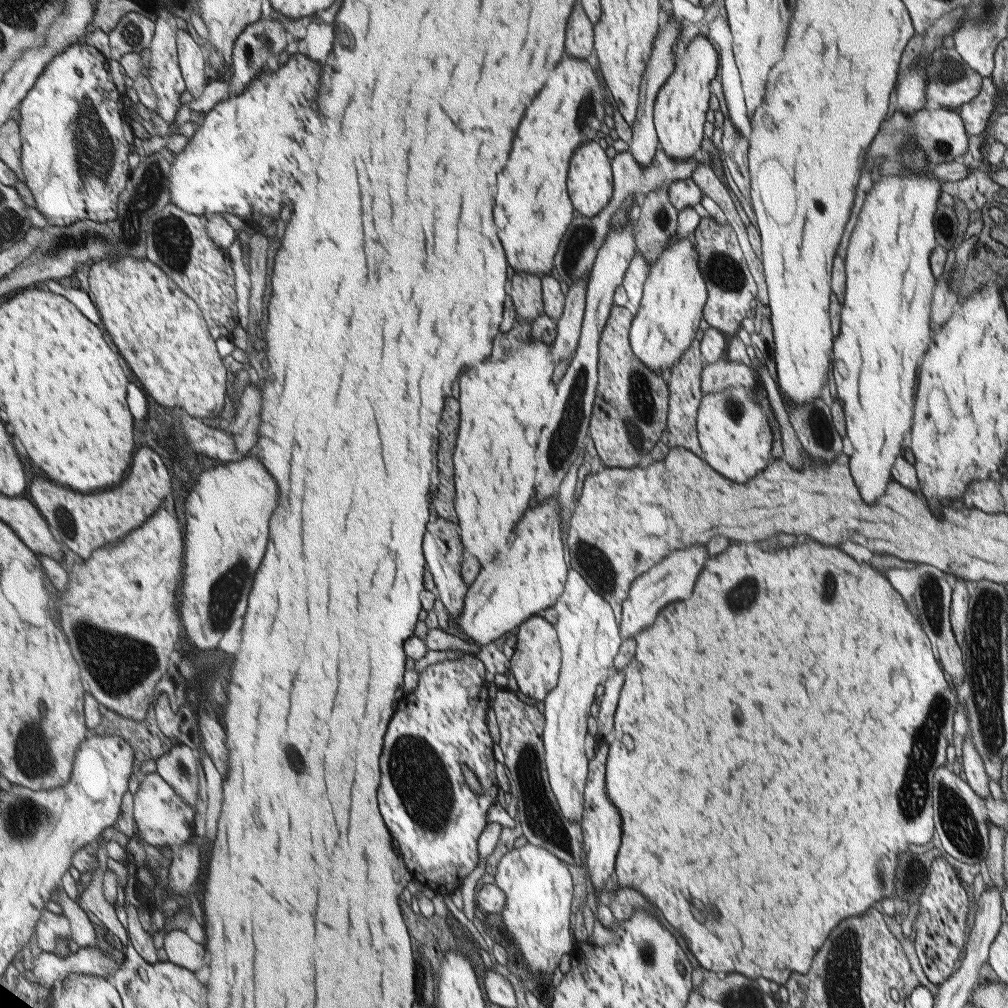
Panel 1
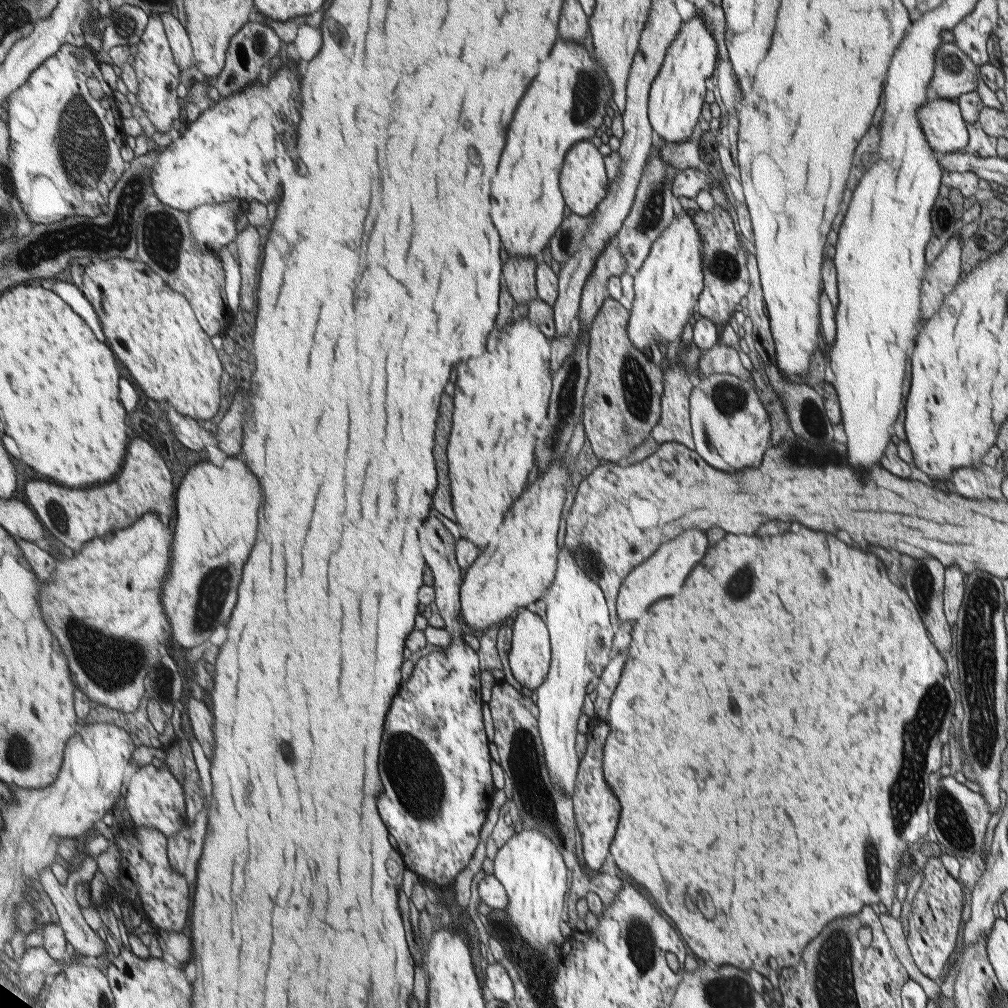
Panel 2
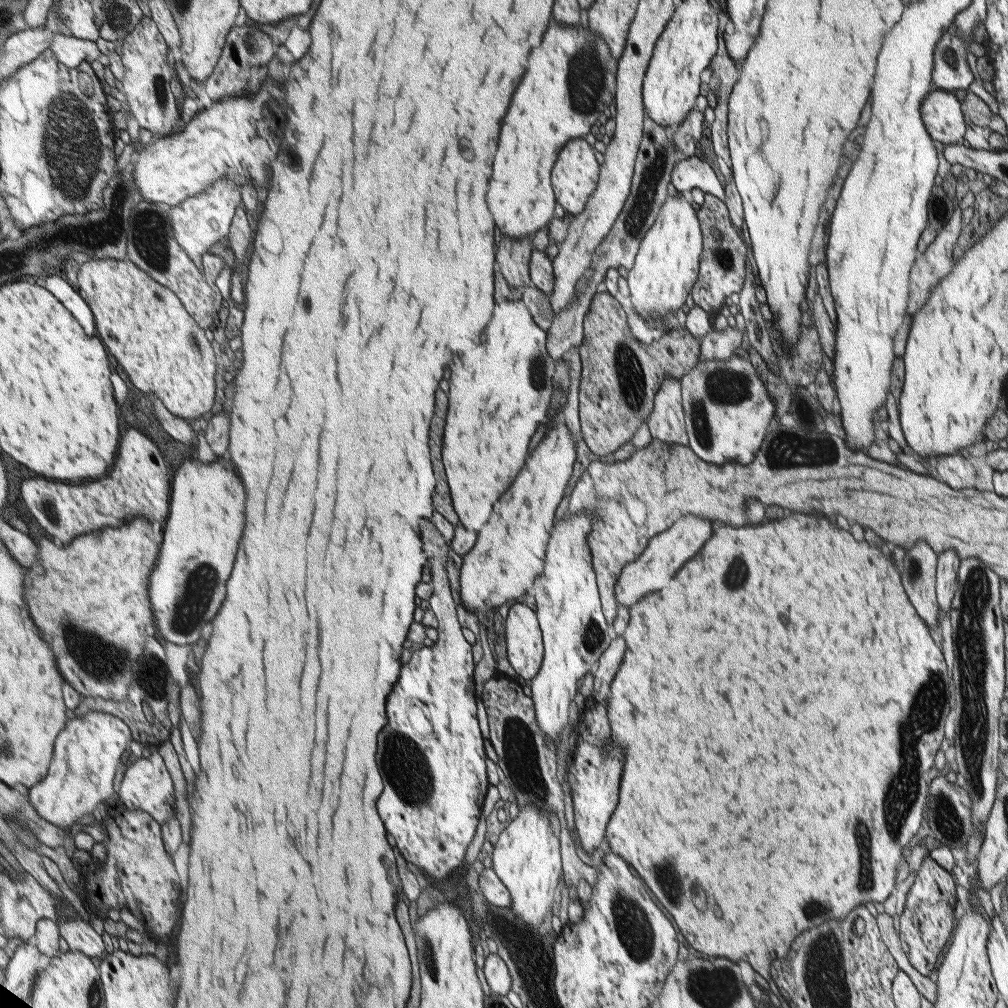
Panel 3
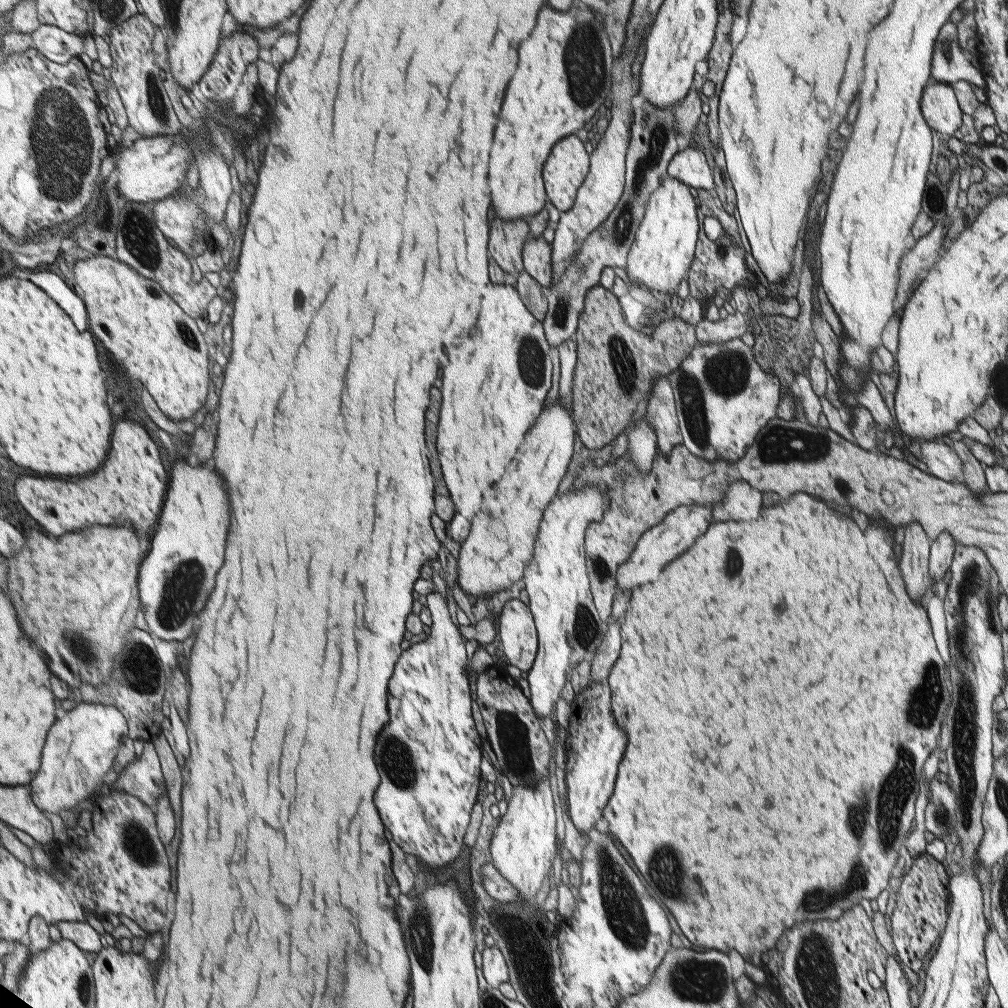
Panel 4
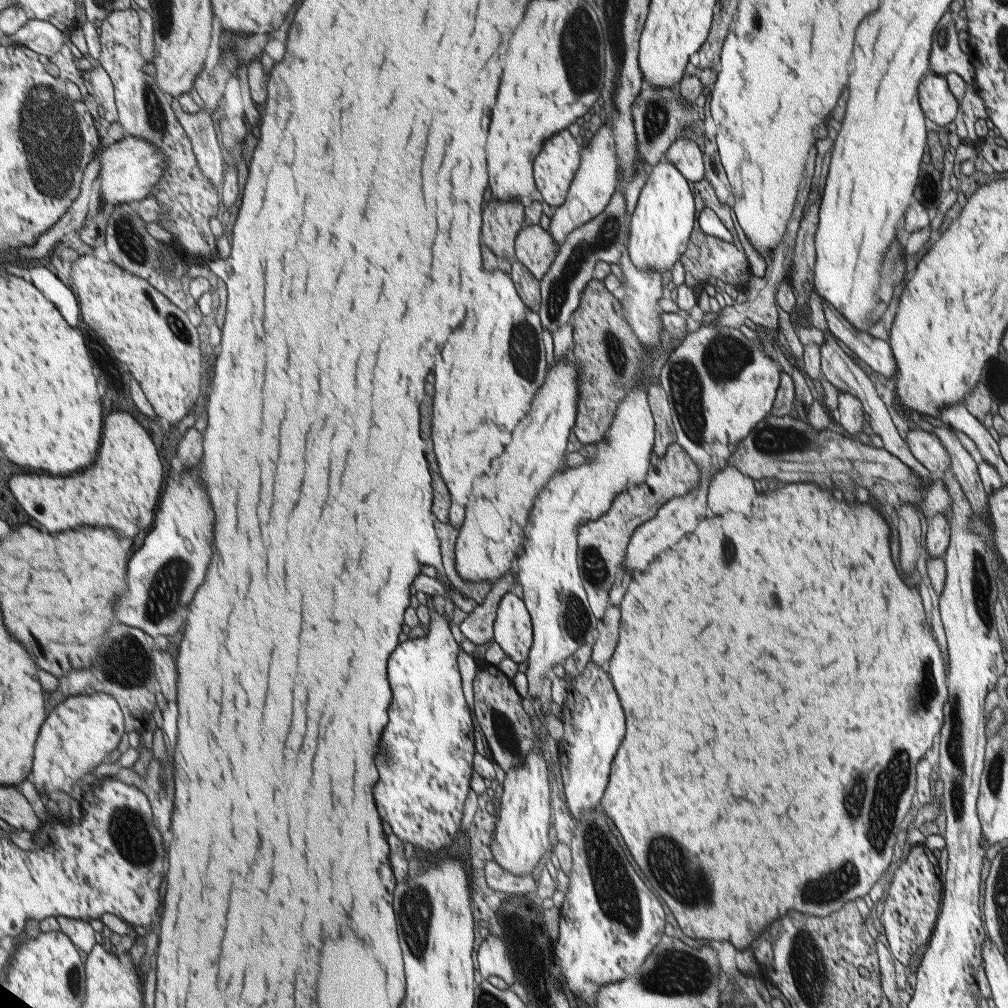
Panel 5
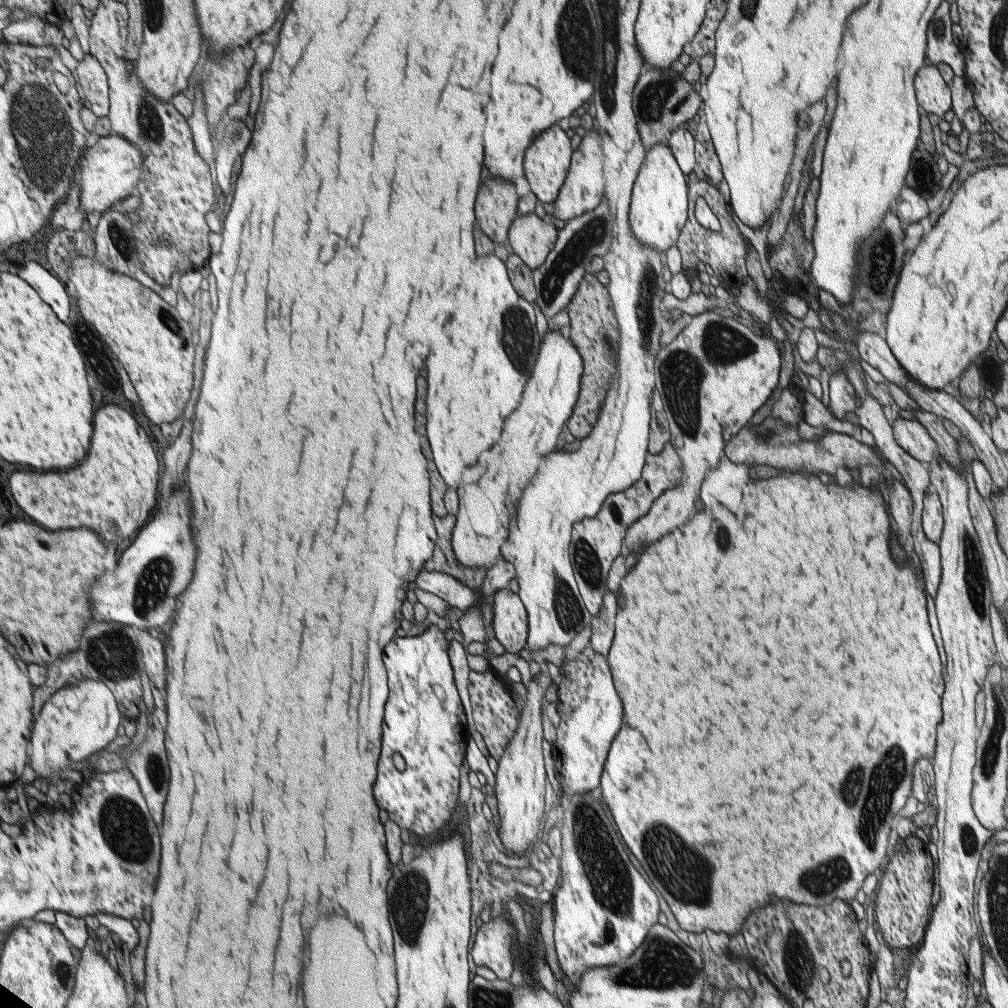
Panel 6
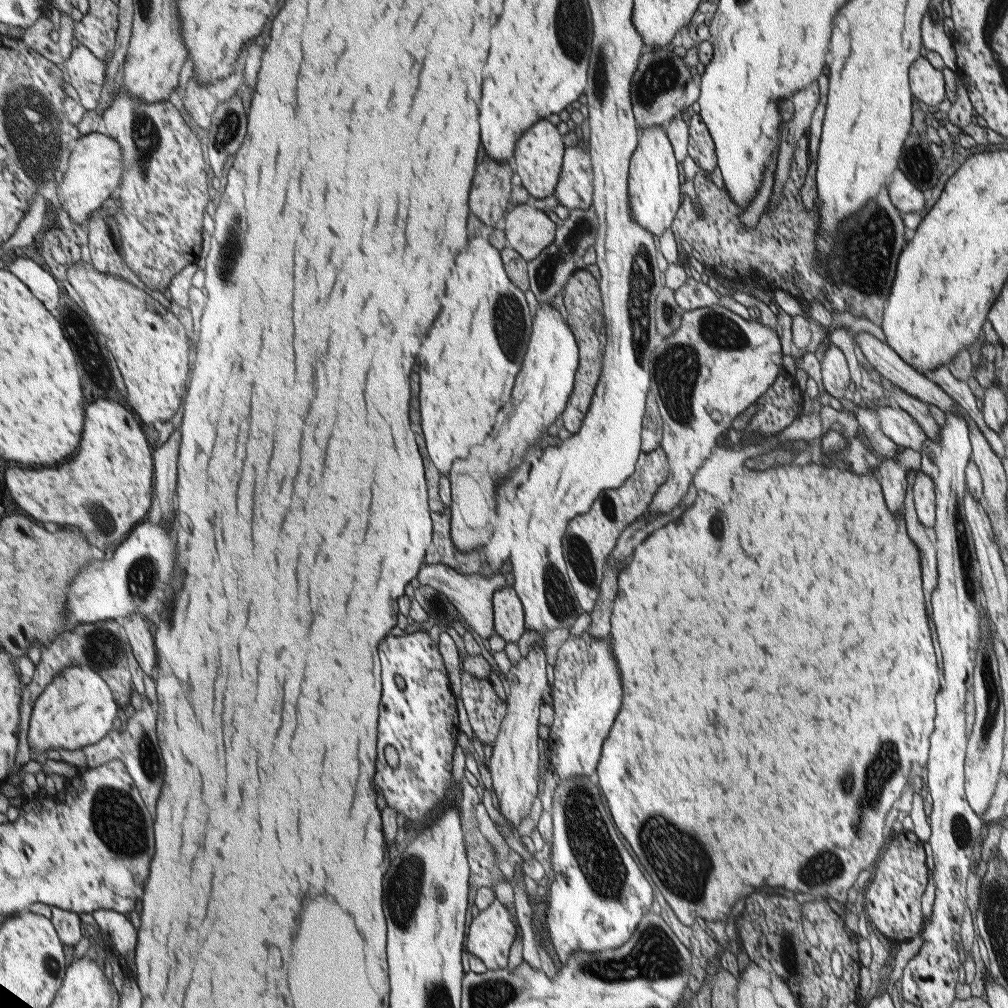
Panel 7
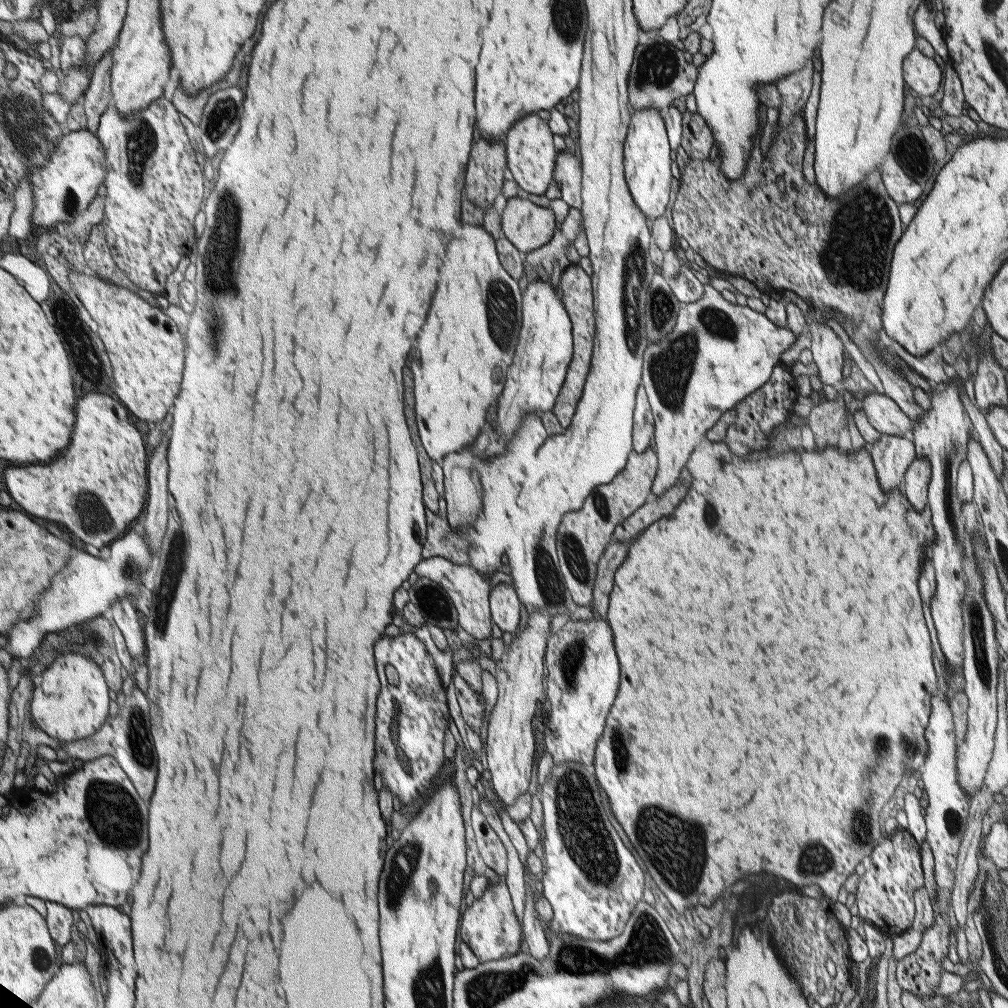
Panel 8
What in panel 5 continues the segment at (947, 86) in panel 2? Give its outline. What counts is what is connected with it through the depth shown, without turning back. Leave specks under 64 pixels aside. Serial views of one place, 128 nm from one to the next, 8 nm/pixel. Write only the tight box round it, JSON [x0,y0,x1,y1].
[930,14,974,84]

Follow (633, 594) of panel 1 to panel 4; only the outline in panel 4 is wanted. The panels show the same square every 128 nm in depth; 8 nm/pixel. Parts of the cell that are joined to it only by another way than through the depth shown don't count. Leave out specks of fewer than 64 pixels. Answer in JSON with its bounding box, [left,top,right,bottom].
[617,504,712,592]

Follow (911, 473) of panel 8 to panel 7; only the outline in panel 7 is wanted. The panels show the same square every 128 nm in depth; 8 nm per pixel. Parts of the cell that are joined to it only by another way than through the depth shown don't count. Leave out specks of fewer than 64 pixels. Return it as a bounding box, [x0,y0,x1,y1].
[912,471,936,532]

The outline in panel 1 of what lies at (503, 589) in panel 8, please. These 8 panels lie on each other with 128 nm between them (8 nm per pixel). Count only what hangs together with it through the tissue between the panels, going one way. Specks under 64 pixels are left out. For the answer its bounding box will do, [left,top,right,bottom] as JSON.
[510,615,562,703]

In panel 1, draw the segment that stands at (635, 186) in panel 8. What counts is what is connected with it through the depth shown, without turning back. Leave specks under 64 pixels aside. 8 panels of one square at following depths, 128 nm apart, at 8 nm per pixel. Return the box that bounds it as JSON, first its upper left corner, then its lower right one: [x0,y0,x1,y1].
[630,236,707,372]

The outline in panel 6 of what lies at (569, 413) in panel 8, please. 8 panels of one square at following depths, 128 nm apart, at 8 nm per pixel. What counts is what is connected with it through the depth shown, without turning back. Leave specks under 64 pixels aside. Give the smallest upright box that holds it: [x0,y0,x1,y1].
[566,272,621,440]

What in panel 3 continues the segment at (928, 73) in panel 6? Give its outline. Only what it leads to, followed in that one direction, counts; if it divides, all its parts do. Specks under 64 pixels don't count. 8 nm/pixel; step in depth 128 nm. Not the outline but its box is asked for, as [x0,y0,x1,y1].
[923,90,966,146]

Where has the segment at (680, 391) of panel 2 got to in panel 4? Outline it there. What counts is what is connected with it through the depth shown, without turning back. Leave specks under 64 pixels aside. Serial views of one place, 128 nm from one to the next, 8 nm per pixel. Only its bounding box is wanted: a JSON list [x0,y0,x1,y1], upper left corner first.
[646,376,683,453]

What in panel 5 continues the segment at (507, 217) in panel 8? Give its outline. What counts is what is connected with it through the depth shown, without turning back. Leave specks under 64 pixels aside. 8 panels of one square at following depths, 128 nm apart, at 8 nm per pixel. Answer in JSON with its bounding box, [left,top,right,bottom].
[515,225,558,279]

